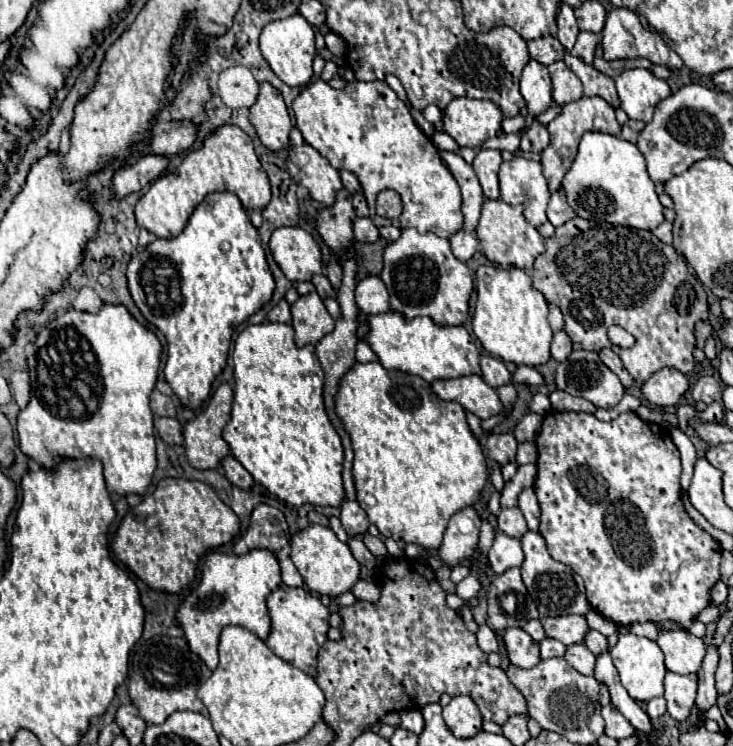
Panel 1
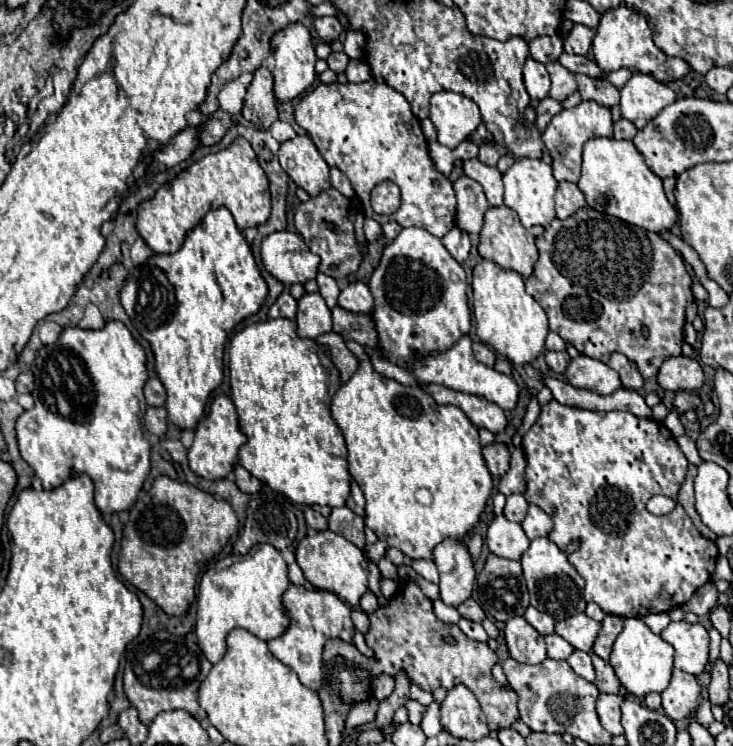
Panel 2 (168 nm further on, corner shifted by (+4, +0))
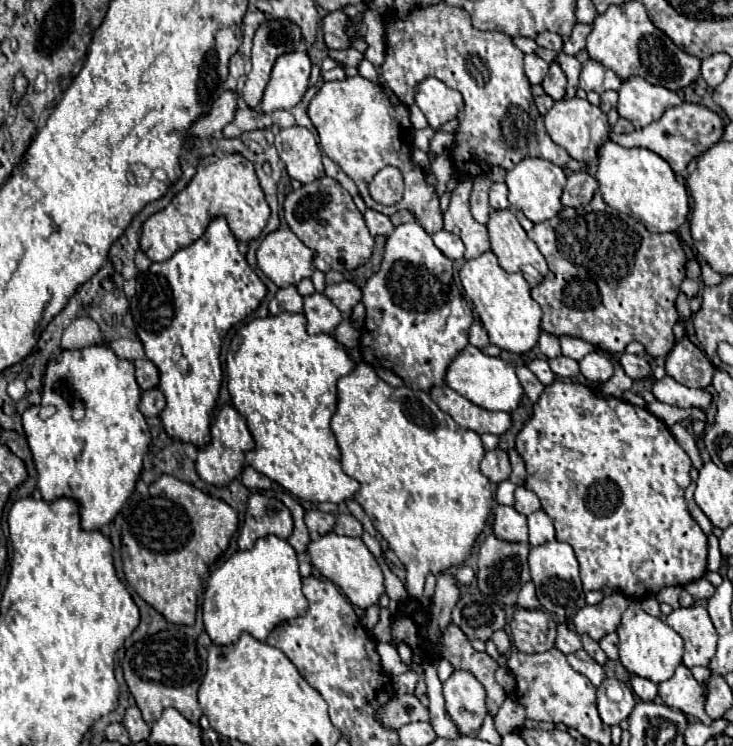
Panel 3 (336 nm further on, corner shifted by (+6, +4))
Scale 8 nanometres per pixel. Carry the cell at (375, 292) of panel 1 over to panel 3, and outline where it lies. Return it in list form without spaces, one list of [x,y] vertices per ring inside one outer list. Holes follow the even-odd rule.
[[[343,281],[343,283],[337,283],[337,285],[333,285],[333,287],[325,287],[325,291],[323,291],[329,299],[331,299],[331,303],[341,311],[341,313],[349,313],[359,301],[361,301],[361,297],[363,297],[363,293],[361,293],[361,287],[359,285],[355,285],[353,281]]]

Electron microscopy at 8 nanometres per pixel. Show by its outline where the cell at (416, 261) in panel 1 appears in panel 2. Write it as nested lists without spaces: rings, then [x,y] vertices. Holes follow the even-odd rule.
[[[423,227],[403,229],[385,247],[381,263],[371,275],[369,289],[375,299],[371,317],[379,333],[379,351],[385,359],[403,369],[407,369],[407,359],[411,359],[411,351],[419,351],[419,355],[431,355],[431,351],[447,351],[447,347],[453,347],[471,329],[471,311],[465,293],[465,269],[449,255],[439,237],[431,235]]]

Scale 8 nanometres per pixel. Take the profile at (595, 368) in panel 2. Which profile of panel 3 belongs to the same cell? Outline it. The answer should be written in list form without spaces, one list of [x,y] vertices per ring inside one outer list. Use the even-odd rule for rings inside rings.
[[[589,353],[585,355],[581,361],[579,361],[579,369],[581,369],[581,375],[591,383],[591,385],[597,385],[597,383],[605,383],[613,377],[613,363],[599,355],[599,353]]]

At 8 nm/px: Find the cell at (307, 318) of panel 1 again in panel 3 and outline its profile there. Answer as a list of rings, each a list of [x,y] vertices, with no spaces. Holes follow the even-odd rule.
[[[313,293],[303,299],[303,315],[307,319],[307,333],[333,333],[341,323],[343,313],[323,295]]]

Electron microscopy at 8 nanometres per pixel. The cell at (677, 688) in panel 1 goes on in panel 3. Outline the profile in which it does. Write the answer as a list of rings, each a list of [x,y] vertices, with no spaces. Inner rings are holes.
[[[679,665],[675,675],[659,685],[659,697],[665,705],[683,711],[691,719],[699,719],[705,725],[713,723],[705,713],[705,689],[685,665]]]

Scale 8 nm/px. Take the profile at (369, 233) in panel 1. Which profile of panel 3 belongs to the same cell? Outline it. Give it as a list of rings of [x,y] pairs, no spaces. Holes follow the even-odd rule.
[[[367,211],[365,213],[365,223],[369,227],[369,233],[375,237],[375,235],[391,235],[393,233],[393,225],[389,221],[387,215],[383,213],[377,213],[377,211]]]

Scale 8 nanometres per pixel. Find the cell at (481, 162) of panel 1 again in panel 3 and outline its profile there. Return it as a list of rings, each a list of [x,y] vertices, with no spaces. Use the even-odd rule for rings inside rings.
[[[493,183],[491,191],[489,191],[489,203],[493,209],[507,209],[509,201],[507,201],[507,185],[505,183]]]

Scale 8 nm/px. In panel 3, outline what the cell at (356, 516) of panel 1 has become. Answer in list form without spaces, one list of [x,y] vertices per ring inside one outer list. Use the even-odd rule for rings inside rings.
[[[349,513],[349,515],[337,515],[337,521],[335,521],[335,529],[333,529],[337,535],[347,535],[347,537],[361,537],[363,533],[363,527],[361,523]]]

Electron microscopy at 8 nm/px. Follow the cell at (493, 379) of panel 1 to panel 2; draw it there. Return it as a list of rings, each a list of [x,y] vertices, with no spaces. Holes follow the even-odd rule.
[[[475,341],[475,343],[473,343],[473,351],[475,351],[475,359],[477,359],[477,361],[493,367],[493,363],[495,363],[495,353],[493,353],[485,343]]]

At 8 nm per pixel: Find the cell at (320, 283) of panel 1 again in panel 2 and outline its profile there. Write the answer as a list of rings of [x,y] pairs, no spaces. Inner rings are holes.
[[[319,273],[317,275],[317,283],[319,283],[319,293],[323,295],[323,299],[327,301],[329,307],[335,307],[337,305],[337,297],[339,297],[339,285],[333,277],[325,275],[325,273]]]

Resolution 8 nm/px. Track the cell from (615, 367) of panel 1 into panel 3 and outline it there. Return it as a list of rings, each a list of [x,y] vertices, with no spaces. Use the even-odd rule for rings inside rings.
[[[623,353],[623,355],[619,357],[619,363],[621,363],[621,367],[625,369],[627,377],[631,377],[633,381],[645,379],[645,377],[651,373],[651,365],[647,363],[647,359],[643,359],[643,357],[637,357],[637,355]],[[647,365],[649,365],[649,371],[647,371]]]

